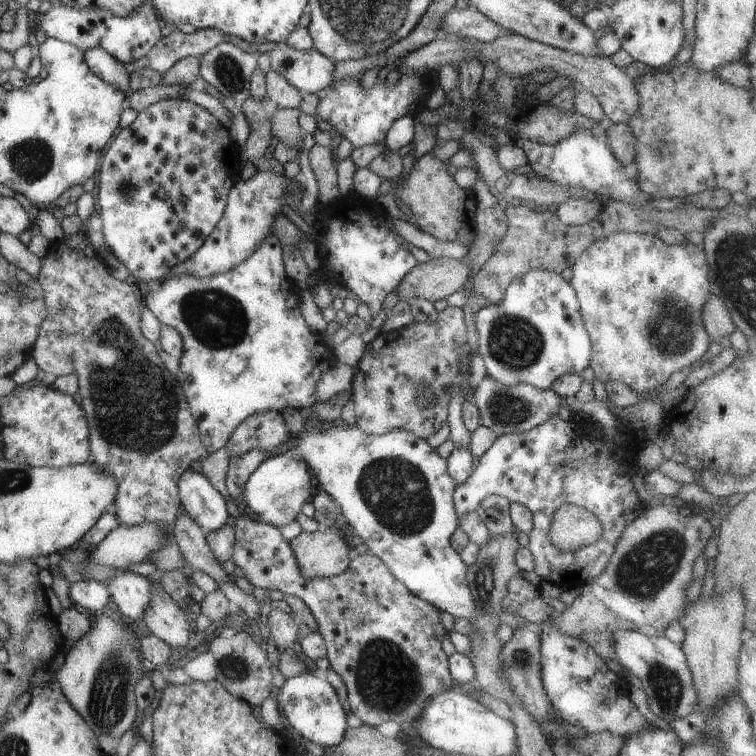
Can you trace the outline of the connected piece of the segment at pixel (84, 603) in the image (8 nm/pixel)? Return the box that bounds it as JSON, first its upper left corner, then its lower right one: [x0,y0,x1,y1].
[68,579,109,615]

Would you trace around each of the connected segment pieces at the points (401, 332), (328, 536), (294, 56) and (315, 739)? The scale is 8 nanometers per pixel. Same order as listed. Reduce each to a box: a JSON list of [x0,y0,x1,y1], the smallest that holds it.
[[350,306,469,440],[288,527,356,578],[266,42,335,94],[276,671,347,748]]

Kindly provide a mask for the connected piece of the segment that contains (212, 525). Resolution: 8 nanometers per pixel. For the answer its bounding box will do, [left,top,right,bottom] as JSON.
[177,471,226,532]

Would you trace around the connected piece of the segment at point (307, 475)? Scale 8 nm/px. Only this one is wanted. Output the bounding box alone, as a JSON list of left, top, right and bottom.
[241,455,314,528]

